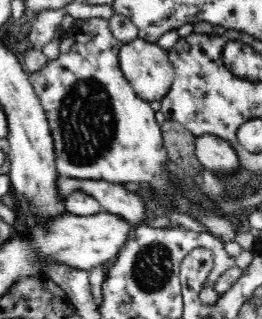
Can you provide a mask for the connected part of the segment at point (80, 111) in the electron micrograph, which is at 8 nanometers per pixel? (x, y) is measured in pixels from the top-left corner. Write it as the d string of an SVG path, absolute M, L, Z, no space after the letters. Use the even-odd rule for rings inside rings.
M103 18L77 20L68 31L61 34L60 54L54 60L47 60L46 66L39 71L29 72L35 94L45 111L49 128L53 137L56 153L57 172L63 176L81 180L103 180L113 184L136 182L140 188L151 188L159 196L167 196L167 204L179 208L191 218L206 226L207 233L221 241L234 240L236 225L230 217L207 211L197 204L181 196L181 183L177 181L178 173L165 170L164 165L169 161L162 130L155 119L155 111L149 101L139 98L129 81L120 69L118 59L121 46L109 28L109 22Z

